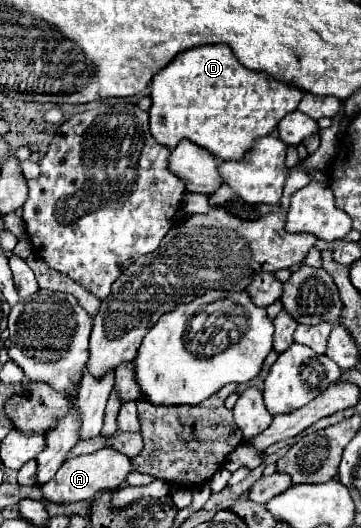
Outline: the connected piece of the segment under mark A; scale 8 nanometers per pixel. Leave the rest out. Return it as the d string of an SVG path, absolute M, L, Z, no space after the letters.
M111 448L97 450L89 456L79 456L79 458L69 458L63 462L63 466L57 470L53 480L41 488L41 498L55 502L55 504L69 504L69 502L87 502L91 500L97 492L105 490L117 490L123 482L125 476L133 470L131 460L127 456L121 456L121 452L113 452Z

